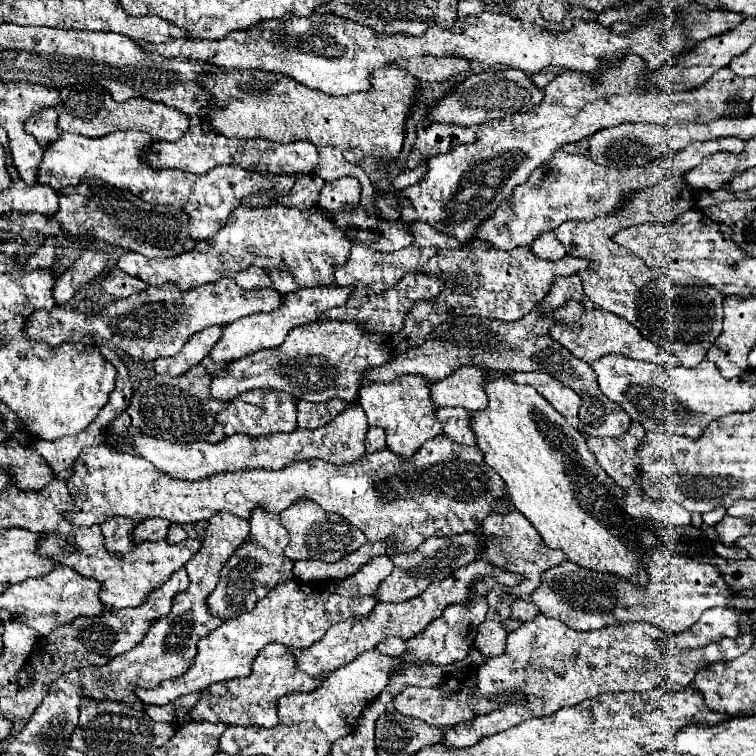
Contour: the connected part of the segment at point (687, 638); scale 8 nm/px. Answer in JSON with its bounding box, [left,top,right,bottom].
[673,607,739,649]

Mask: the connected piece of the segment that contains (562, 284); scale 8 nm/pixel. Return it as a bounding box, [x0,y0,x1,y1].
[541,275,583,309]

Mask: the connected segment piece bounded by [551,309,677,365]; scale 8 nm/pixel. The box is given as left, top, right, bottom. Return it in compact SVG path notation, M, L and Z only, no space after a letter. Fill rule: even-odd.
M585 309L585 317L581 319L581 333L573 333L571 329L561 329L561 325L553 325L551 329L551 337L561 343L567 351L571 351L571 355L575 355L577 359L585 361L585 363L593 363L605 355L625 355L631 359L639 359L639 361L647 361L647 363L655 363L655 365L675 365L677 357L673 357L671 353L667 353L665 349L653 345L649 339L645 339L633 325L629 325L625 319L605 311L605 309Z

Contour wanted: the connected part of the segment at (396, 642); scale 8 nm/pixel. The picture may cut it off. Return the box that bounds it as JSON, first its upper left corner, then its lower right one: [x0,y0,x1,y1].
[377,639,407,657]

